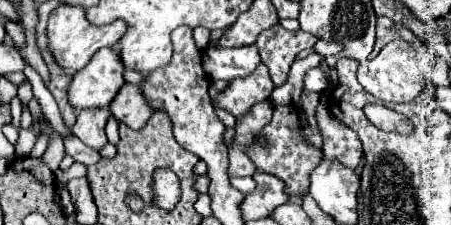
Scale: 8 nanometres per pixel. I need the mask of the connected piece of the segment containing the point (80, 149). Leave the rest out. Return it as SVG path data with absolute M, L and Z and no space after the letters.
M70 137L64 141L64 149L66 149L66 155L70 155L74 161L78 163L84 163L84 165L92 165L96 163L100 157L98 157L98 151L90 149L88 145L84 145L78 137Z

